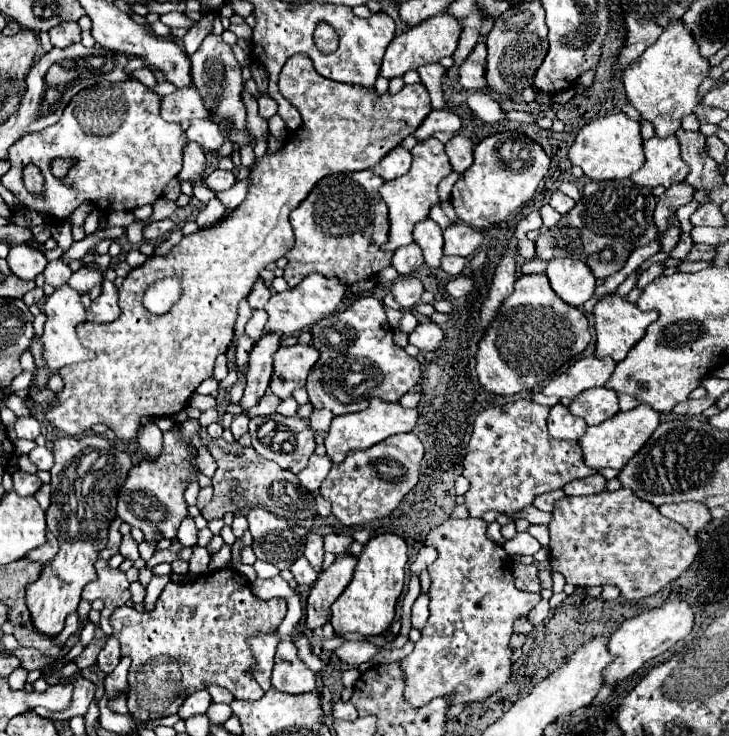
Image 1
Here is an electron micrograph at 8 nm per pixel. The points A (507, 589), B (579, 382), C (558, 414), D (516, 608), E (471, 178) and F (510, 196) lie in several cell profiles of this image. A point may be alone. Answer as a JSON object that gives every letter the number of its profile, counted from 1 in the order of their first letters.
{"A":1,"B":2,"C":3,"D":1,"E":4,"F":4}

